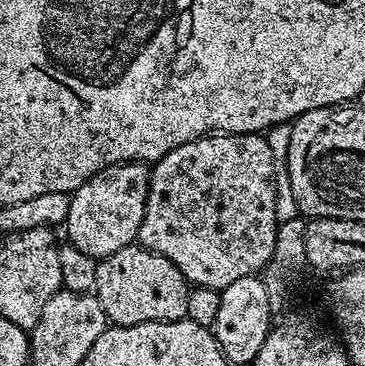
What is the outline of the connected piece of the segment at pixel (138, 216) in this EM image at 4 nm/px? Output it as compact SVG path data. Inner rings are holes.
M125 162L94 174L85 184L78 186L71 193L70 214L66 221L67 243L82 250L82 254L97 258L109 256L133 244L140 235L151 177L147 163Z

